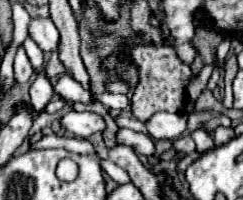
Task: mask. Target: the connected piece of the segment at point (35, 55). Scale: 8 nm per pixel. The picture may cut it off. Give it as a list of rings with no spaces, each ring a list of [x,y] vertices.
[[[27,37],[25,39],[25,43],[23,43],[23,47],[25,47],[25,51],[27,51],[27,55],[29,55],[29,59],[31,59],[31,65],[35,67],[35,69],[39,69],[39,67],[43,67],[43,51]]]

